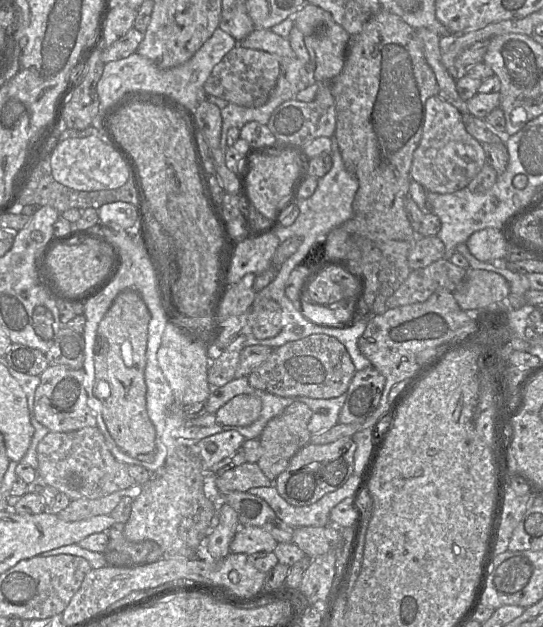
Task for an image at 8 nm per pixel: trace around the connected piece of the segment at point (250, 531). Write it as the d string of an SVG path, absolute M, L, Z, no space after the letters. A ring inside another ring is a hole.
M239 522L239 529L230 543L230 553L244 553L250 555L256 552L273 552L278 542L275 538L263 528L257 526L241 526Z

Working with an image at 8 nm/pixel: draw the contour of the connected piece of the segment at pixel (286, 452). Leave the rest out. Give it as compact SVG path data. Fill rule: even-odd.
M296 401L266 424L258 438L263 454L258 460L257 465L272 482L287 468L292 457L310 443L312 434L308 430L308 423L311 417L312 410L305 403Z

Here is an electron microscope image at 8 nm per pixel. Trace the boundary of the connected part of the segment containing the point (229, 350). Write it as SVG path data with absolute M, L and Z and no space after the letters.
M239 333L224 349L212 352L208 367L208 383L211 388L218 388L235 379L240 353L246 347L247 337Z

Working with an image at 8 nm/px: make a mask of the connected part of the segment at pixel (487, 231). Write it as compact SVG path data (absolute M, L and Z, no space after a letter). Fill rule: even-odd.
M485 228L474 232L466 241L470 253L483 262L505 262L508 246L499 229Z

